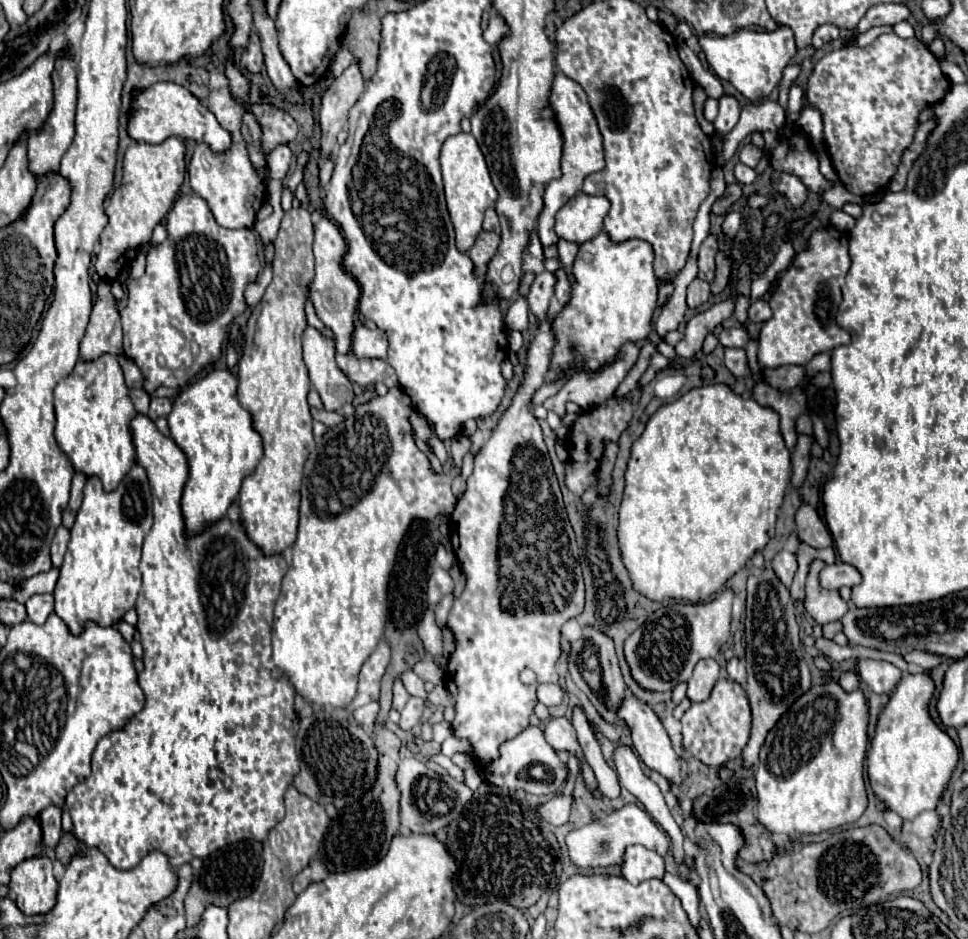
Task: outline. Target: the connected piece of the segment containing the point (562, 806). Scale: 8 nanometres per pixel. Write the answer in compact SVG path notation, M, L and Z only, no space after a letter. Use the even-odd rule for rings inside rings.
M557 796L557 798L551 798L547 804L543 804L539 808L539 818L553 824L553 826L563 826L567 824L569 820L569 810L571 810L571 802L573 798L571 796Z

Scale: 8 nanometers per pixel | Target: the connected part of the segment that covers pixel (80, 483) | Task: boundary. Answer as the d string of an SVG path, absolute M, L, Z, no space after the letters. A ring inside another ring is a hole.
M75 472L73 476L73 484L71 484L71 500L69 500L69 506L67 506L67 512L71 516L77 514L79 506L81 506L81 500L83 500L83 486L85 486L85 476Z

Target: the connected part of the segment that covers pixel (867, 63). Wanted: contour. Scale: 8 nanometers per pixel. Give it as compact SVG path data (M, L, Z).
M891 32L891 34L881 34L873 44L869 44L869 46L865 46L865 48L859 48L859 46L845 46L845 48L841 48L841 50L835 50L835 52L829 52L827 56L823 56L823 58L815 64L815 70L813 70L811 78L809 78L809 84L807 84L807 102L809 102L809 106L815 106L815 108L819 108L819 110L823 112L823 126L825 126L823 130L825 130L827 152L829 152L829 156L831 156L833 168L835 168L839 180L845 184L845 188L847 188L849 192L853 192L853 194L859 194L859 196L871 196L873 192L885 190L885 188L889 186L891 178L893 178L895 172L897 172L897 166L899 166L899 162L901 162L903 152L905 152L905 150L911 146L911 142L913 142L913 134L917 132L917 126L919 126L919 112L921 112L925 106L935 106L935 104L939 104L939 102L945 98L945 94L949 92L949 88L951 88L951 82L949 82L949 78L941 72L939 60L929 52L929 48L927 48L921 40L917 40L917 38L907 38L907 40L903 40L903 38L899 38L895 32Z

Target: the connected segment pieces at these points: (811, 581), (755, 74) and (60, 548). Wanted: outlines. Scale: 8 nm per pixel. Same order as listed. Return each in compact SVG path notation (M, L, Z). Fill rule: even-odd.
M813 562L813 566L811 566L807 586L805 586L805 610L817 624L823 626L823 624L841 620L849 608L847 608L847 602L841 600L837 590L825 590L819 586L817 574L819 574L821 566L825 566L825 564Z
M781 26L779 30L773 30L773 32L737 30L733 36L705 34L700 36L698 41L715 76L731 82L751 102L769 98L769 94L777 88L777 84L781 80L783 68L797 52L793 32L787 26Z
M59 526L57 534L53 538L53 544L51 544L51 562L53 562L53 568L61 566L65 550L67 550L67 542L69 542L69 530Z

